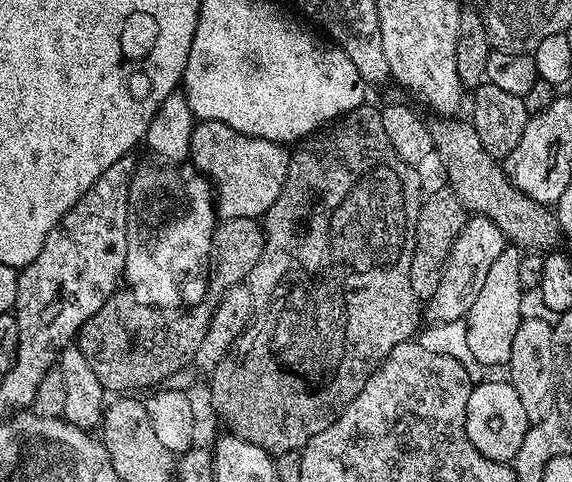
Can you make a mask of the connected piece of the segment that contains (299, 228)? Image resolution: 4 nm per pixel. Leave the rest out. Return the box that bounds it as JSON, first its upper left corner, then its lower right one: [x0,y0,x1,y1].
[211,106,421,454]

